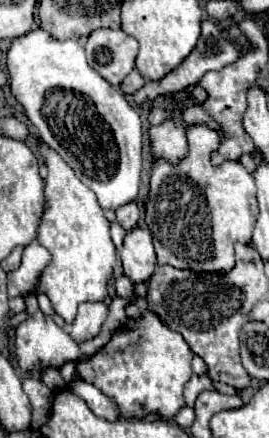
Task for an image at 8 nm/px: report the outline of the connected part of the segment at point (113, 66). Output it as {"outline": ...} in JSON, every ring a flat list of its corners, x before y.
{"outline":[[99,28,87,38,89,64,113,86,119,88,123,78,135,68,137,40,121,28]]}

